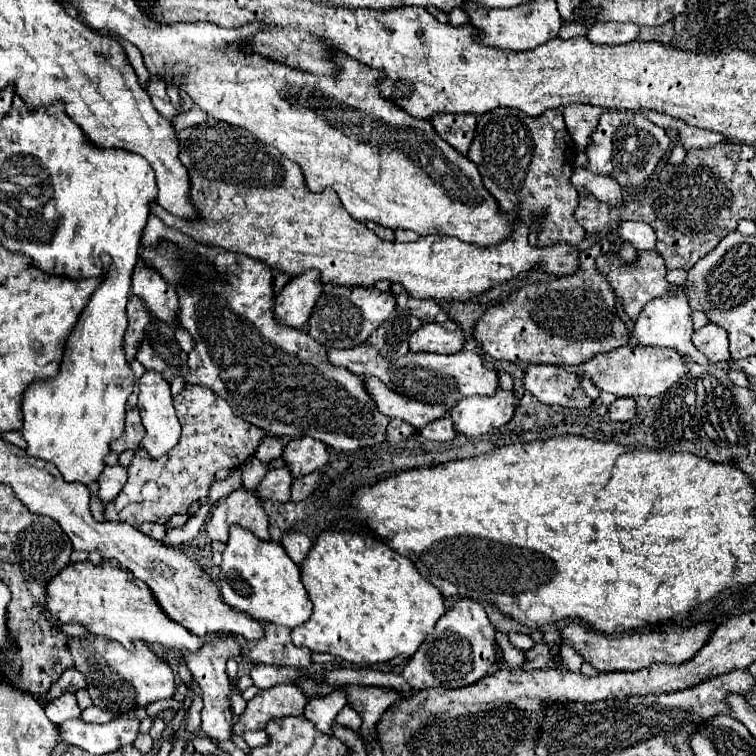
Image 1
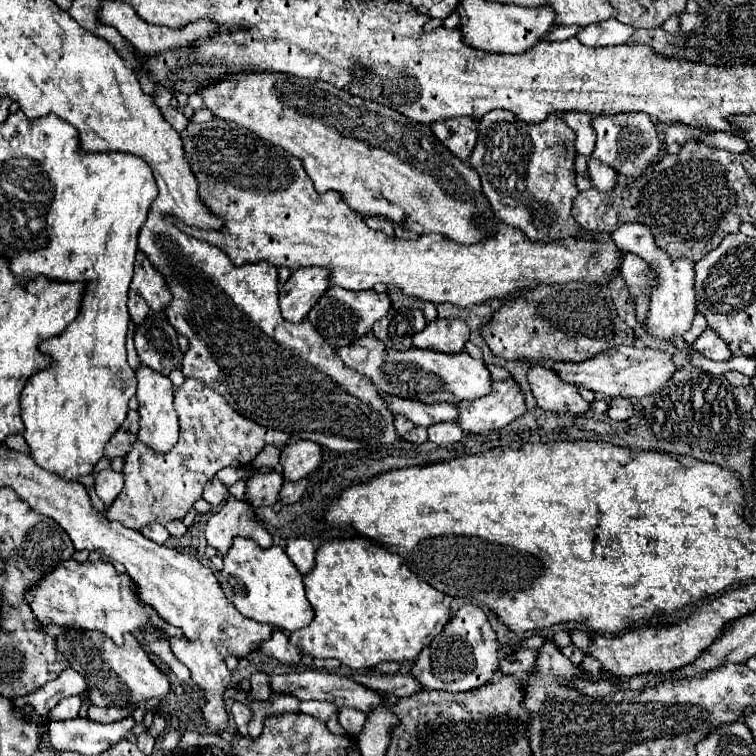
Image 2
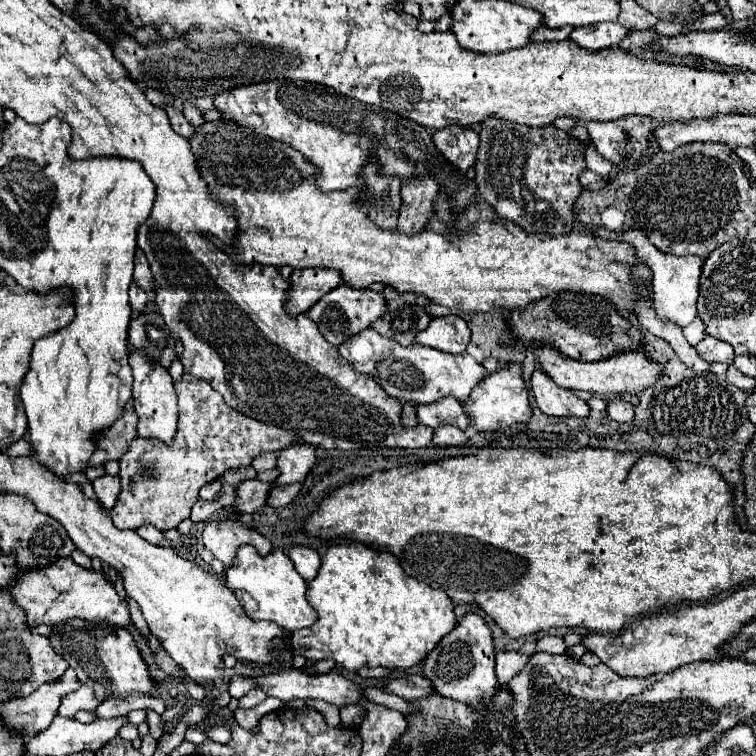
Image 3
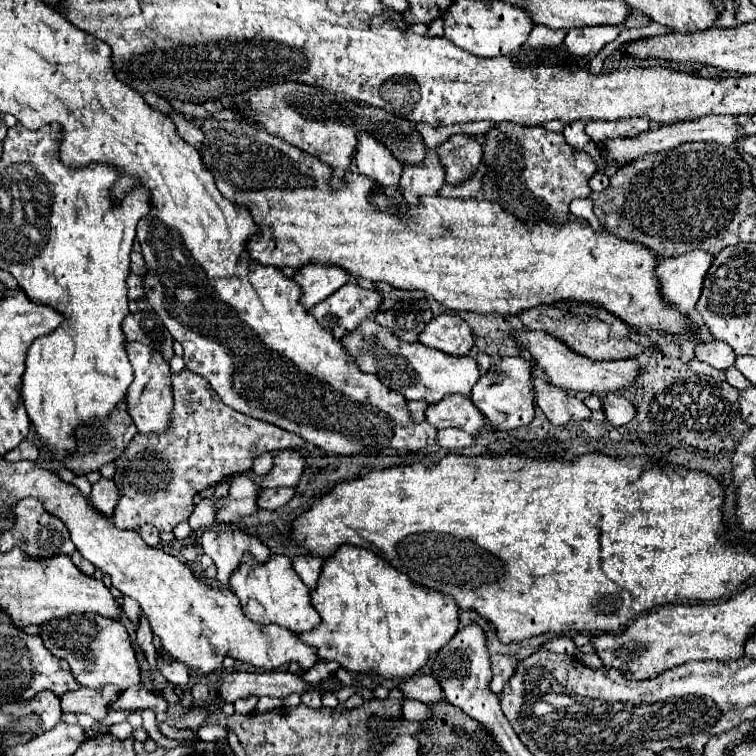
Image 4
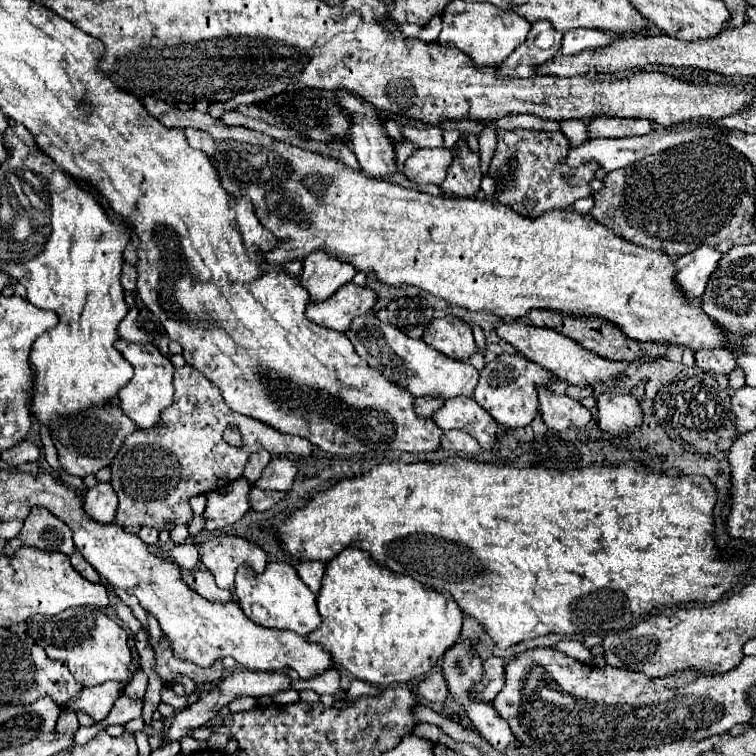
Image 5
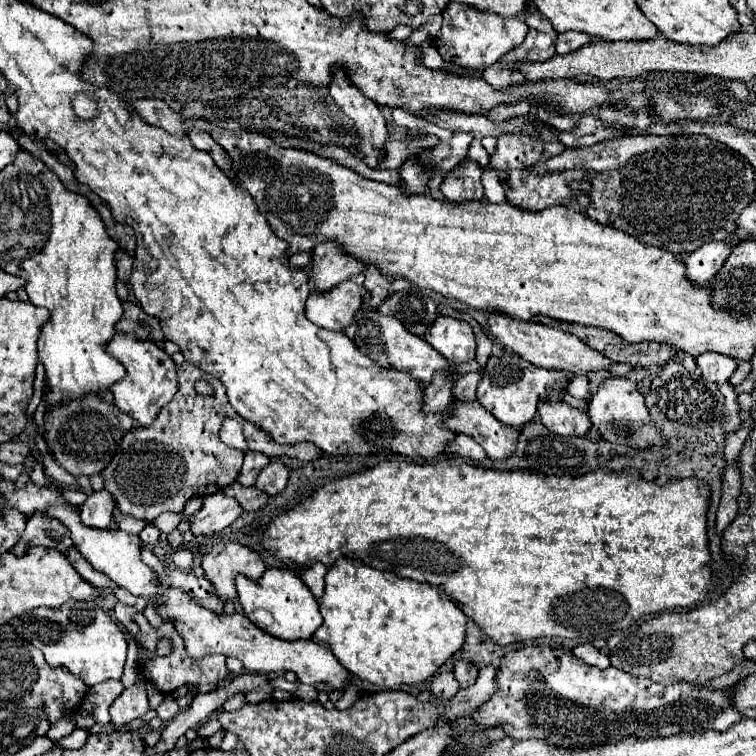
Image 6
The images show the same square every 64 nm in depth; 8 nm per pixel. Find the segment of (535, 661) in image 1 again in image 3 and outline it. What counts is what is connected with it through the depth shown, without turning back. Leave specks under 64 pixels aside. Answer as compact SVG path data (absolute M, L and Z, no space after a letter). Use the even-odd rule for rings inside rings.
M498 652L496 654L496 678L498 688L504 688L528 662L528 656L518 652Z

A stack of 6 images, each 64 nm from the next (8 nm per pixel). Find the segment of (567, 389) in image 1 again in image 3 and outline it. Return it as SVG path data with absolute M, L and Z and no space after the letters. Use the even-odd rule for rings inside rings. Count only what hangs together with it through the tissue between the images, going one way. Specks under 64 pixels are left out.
M536 370L530 378L530 386L534 392L534 398L538 402L538 408L554 418L562 416L588 416L588 404L580 400L572 390L564 390L552 382L550 376L546 376L542 370Z

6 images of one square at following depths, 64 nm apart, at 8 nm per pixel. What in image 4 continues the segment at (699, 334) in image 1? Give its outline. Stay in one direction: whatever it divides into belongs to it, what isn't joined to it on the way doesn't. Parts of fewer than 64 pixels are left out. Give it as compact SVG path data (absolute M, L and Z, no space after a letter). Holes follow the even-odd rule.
M710 340L710 342L704 342L704 344L696 346L696 358L700 362L710 364L716 370L726 370L726 368L734 366L736 354L728 344L718 342L718 340Z

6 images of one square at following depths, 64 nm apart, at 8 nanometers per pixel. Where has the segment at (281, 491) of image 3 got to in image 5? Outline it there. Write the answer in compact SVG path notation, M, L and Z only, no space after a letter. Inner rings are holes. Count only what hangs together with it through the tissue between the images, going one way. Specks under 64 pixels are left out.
M250 488L250 508L252 510L268 510L272 508L276 502L280 502L286 494L280 494L280 492L268 492L268 490L256 490L256 488Z

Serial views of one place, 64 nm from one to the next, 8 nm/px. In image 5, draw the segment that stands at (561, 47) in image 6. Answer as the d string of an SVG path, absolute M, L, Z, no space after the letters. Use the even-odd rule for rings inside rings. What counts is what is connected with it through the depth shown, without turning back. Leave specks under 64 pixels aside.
M570 30L564 34L562 38L562 54L576 54L582 52L586 48L600 48L604 44L608 44L612 40L612 36L604 34L604 32L596 32L596 30Z

